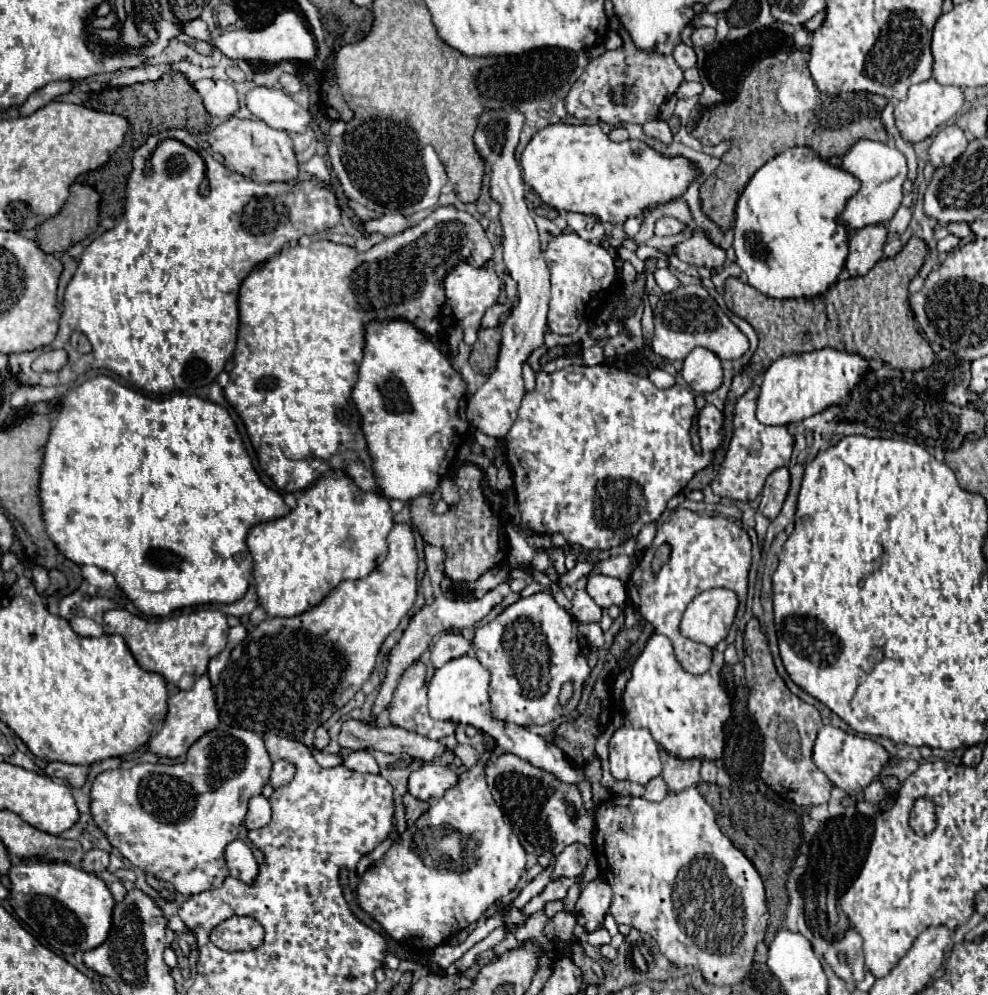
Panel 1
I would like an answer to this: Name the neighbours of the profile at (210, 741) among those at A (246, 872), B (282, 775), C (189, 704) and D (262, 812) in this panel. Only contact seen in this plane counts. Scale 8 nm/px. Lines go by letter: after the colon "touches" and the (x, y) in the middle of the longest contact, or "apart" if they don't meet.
A: touches (225, 857)
B: touches (270, 772)
C: touches (200, 737)
D: touches (247, 808)

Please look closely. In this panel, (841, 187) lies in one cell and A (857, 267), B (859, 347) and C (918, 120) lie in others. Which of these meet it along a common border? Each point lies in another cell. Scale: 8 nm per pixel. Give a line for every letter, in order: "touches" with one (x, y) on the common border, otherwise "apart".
A: touches (847, 250)
B: touches (758, 290)
C: apart

